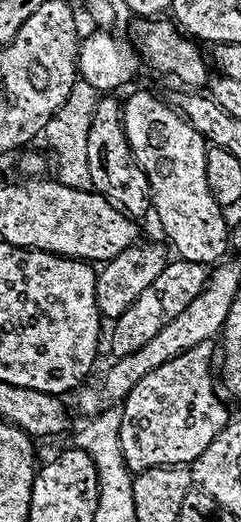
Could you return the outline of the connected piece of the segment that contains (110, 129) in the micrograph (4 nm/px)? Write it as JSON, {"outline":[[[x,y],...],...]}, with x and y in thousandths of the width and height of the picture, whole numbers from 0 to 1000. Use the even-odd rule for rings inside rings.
{"outline":[[[419,184],[373,228],[369,257],[357,259],[357,312],[373,312],[373,351],[394,368],[423,372],[519,416],[581,420],[622,400],[614,345],[556,305],[548,284],[531,280],[515,259],[502,195],[465,186],[477,184]]]}

